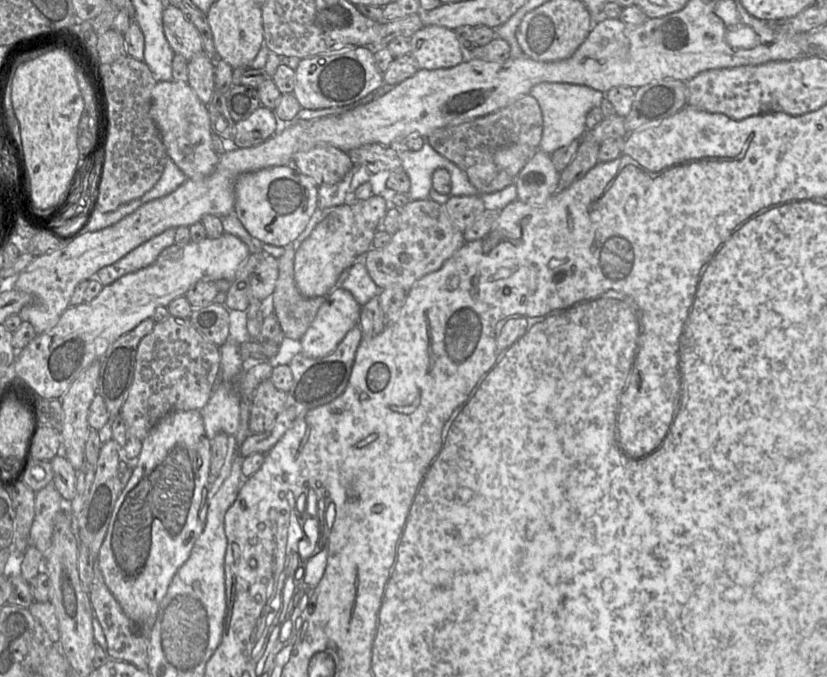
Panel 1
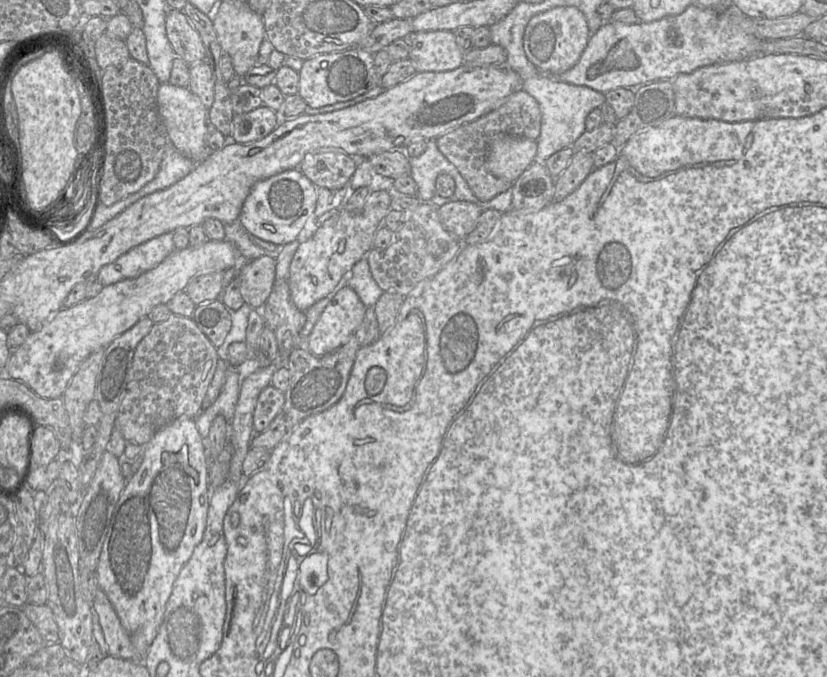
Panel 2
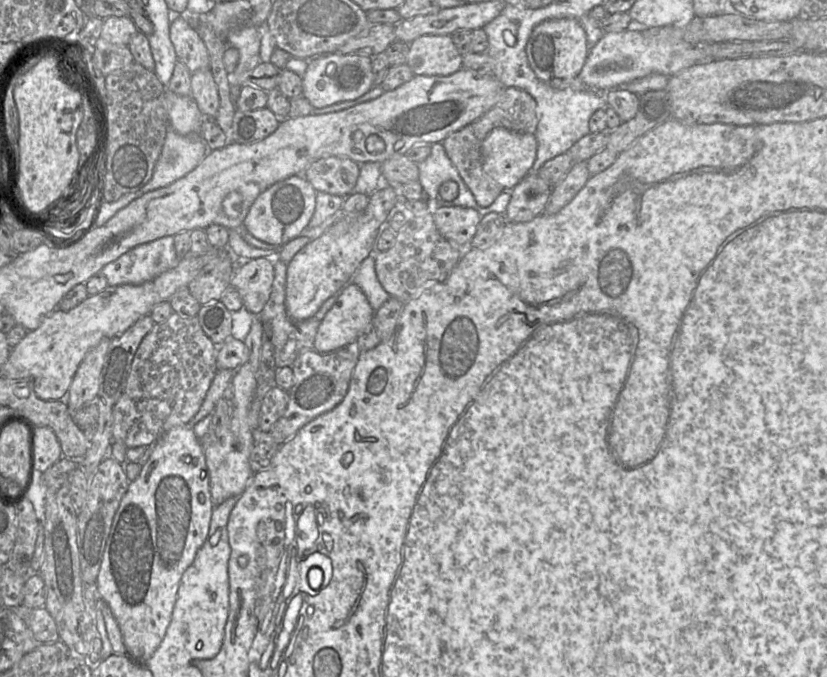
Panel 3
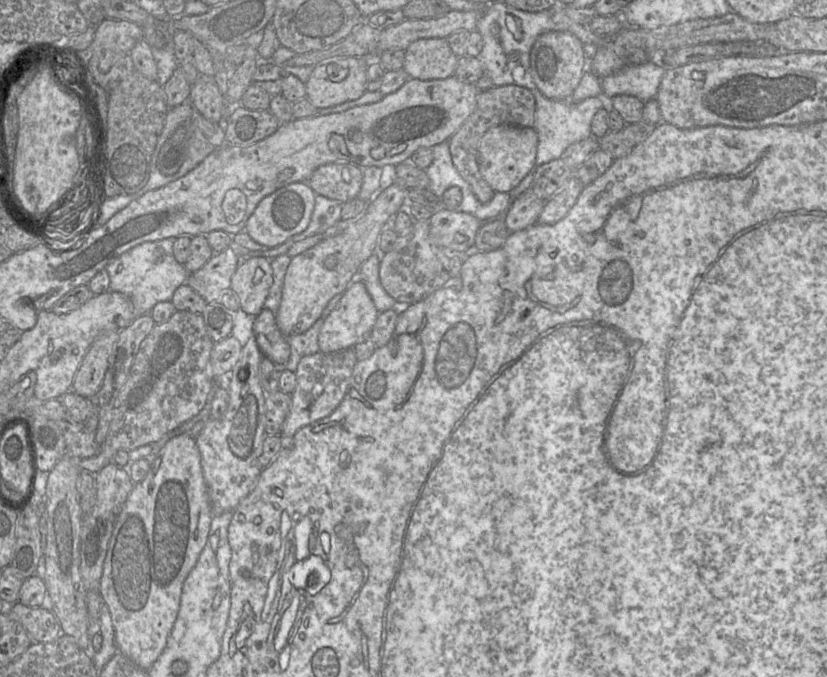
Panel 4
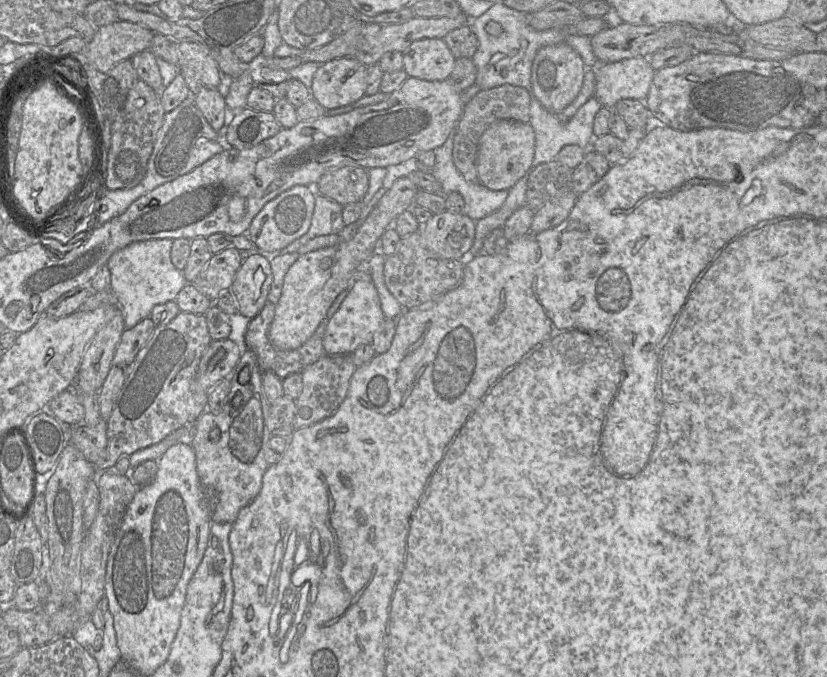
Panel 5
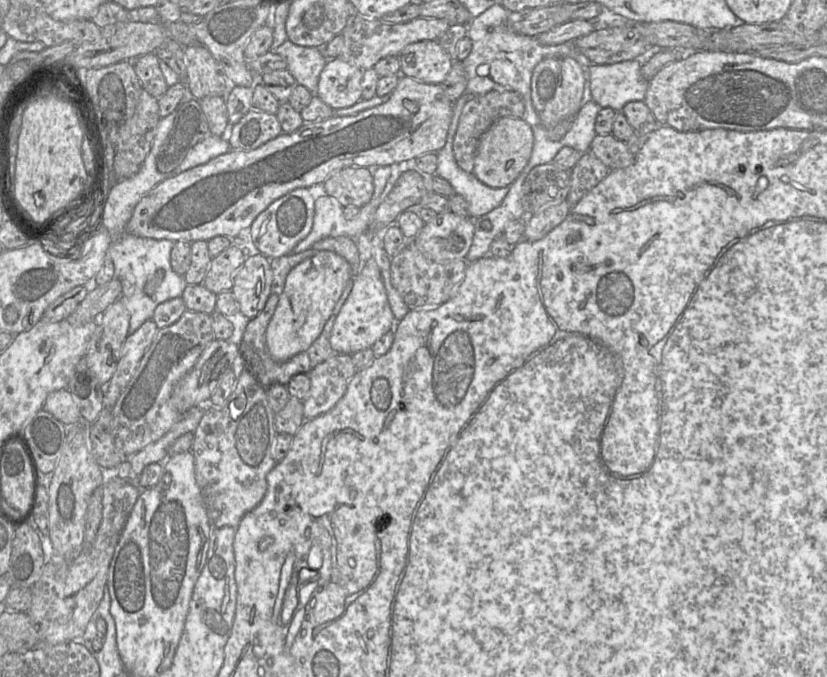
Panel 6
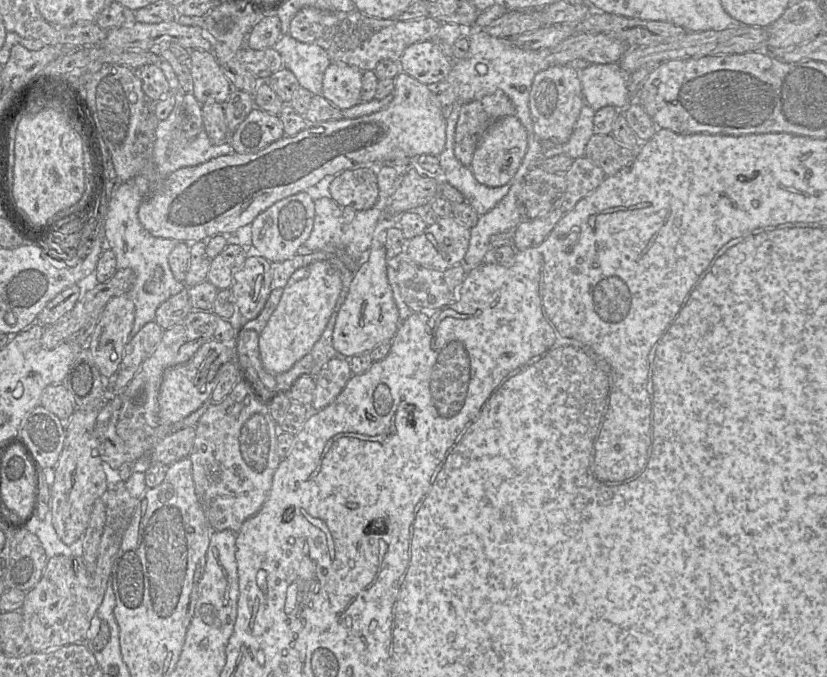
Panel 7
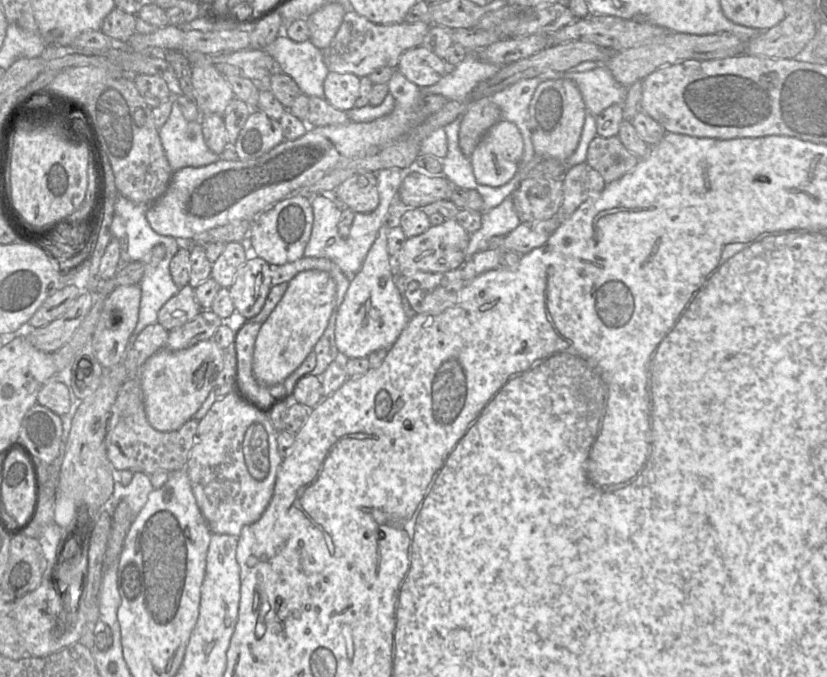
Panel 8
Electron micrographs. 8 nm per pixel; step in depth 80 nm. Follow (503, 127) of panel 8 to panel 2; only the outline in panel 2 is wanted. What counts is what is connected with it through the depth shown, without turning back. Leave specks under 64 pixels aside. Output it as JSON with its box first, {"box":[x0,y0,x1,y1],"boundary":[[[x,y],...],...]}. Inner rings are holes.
{"box":[486,134,536,183],"boundary":[[[497,134],[488,144],[486,169],[498,179],[513,183],[534,162],[536,153],[535,140]]]}

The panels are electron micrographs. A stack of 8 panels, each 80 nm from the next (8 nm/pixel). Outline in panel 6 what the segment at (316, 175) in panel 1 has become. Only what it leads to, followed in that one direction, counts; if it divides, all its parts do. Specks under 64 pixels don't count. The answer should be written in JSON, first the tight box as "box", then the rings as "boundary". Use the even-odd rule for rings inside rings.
{"box":[323,167,373,208],"boundary":[[[364,167],[341,169],[323,182],[323,189],[327,196],[336,199],[343,208],[361,208],[373,196],[373,170]]]}

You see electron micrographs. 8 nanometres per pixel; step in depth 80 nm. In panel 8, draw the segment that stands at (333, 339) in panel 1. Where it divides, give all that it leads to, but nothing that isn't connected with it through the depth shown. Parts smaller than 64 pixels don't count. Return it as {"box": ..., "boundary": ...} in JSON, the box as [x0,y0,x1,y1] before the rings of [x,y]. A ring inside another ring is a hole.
{"box":[335,223,409,358],"boundary":[[[386,223],[380,227],[362,267],[351,277],[340,306],[336,319],[335,343],[345,358],[368,358],[376,350],[389,350],[409,322],[394,281],[394,258],[389,255],[387,248],[389,230]]]}

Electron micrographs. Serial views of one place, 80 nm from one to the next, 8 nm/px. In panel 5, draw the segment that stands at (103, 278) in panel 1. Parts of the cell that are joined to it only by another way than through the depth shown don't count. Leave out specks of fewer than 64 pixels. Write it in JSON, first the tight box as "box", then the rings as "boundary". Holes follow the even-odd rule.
{"box":[107,239,188,329],"boundary":[[[151,239],[133,242],[114,252],[107,261],[110,271],[110,289],[114,294],[126,329],[134,327],[150,313],[155,305],[175,301],[180,290],[188,283],[181,270],[171,262],[174,239]]]}

